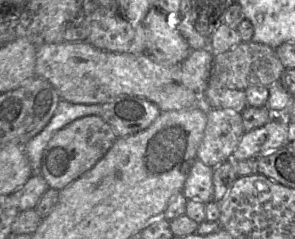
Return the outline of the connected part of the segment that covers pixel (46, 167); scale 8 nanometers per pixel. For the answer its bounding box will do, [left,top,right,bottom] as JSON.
[40,115,117,191]

